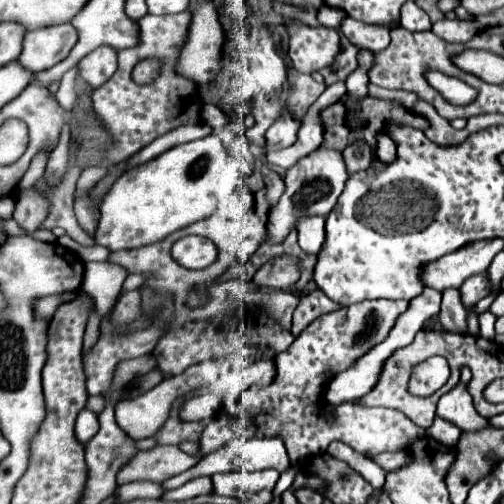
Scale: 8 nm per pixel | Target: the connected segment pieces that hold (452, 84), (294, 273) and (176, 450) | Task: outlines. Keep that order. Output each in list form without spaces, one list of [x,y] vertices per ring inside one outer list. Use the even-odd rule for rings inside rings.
[[[428,71],[426,79],[430,81],[430,85],[440,89],[440,93],[446,97],[446,101],[450,101],[454,105],[468,105],[476,97],[476,91],[456,77],[450,77],[439,71]]]
[[[280,257],[280,259],[274,259],[266,265],[262,265],[252,283],[258,285],[258,287],[270,287],[270,289],[278,289],[278,291],[286,291],[290,287],[296,285],[300,273],[298,273],[298,265],[296,265],[296,259],[292,257]]]
[[[156,445],[148,451],[138,451],[116,475],[116,483],[132,481],[152,481],[162,483],[178,473],[188,471],[200,461],[200,457],[190,457],[180,447],[174,445]]]

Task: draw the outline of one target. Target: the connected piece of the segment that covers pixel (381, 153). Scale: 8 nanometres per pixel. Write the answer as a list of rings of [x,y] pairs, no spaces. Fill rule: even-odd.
[[[384,133],[380,135],[380,143],[378,143],[378,159],[382,163],[392,163],[396,159],[396,143]]]

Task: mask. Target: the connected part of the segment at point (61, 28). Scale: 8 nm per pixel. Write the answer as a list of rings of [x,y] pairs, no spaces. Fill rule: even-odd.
[[[70,23],[28,31],[24,35],[22,53],[16,61],[24,69],[38,73],[66,59],[74,43],[76,43],[76,31],[72,31]]]

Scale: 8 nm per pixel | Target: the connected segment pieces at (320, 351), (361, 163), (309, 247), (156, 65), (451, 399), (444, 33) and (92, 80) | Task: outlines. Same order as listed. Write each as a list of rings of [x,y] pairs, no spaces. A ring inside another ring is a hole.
[[[372,299],[360,301],[348,307],[340,307],[332,313],[320,315],[314,319],[296,339],[294,343],[276,357],[276,379],[272,385],[260,389],[260,411],[252,411],[246,423],[234,425],[234,417],[218,415],[214,417],[200,439],[200,451],[206,455],[208,451],[218,449],[228,439],[236,437],[268,437],[280,435],[288,449],[290,461],[294,467],[300,467],[302,461],[310,455],[318,455],[326,451],[328,445],[338,439],[348,443],[354,451],[364,457],[376,457],[386,451],[402,451],[408,449],[416,439],[422,439],[426,431],[416,427],[404,413],[396,409],[372,409],[372,407],[356,407],[356,403],[342,403],[336,409],[336,419],[328,419],[326,411],[320,403],[320,395],[326,387],[326,371],[340,373],[354,359],[364,355],[370,347],[384,341],[392,323],[396,323],[396,315],[400,315],[408,307],[408,301],[390,301],[390,299]]]
[[[354,143],[352,147],[346,147],[342,151],[342,157],[344,157],[344,165],[346,165],[350,175],[354,175],[358,171],[364,171],[370,165],[368,147],[364,147],[364,143]]]
[[[312,217],[312,219],[302,219],[298,229],[298,243],[308,255],[318,255],[322,249],[326,231],[324,231],[324,217]]]
[[[142,59],[136,67],[134,67],[134,71],[132,71],[132,79],[140,85],[140,83],[144,83],[144,85],[148,85],[148,83],[152,83],[156,77],[158,77],[158,73],[160,73],[160,61],[158,59]]]
[[[462,369],[460,374],[458,387],[440,397],[436,415],[442,417],[444,421],[454,423],[456,427],[460,427],[464,431],[486,429],[488,427],[488,421],[482,415],[478,415],[478,411],[472,405],[472,397],[466,391],[466,383],[470,381],[471,374],[462,374]]]
[[[442,19],[442,21],[436,21],[432,25],[432,31],[448,41],[448,43],[466,43],[470,41],[478,31],[480,31],[480,23],[474,19],[474,21],[460,21],[460,19]]]
[[[98,47],[78,63],[78,73],[94,89],[106,83],[116,71],[116,51],[112,47]]]

